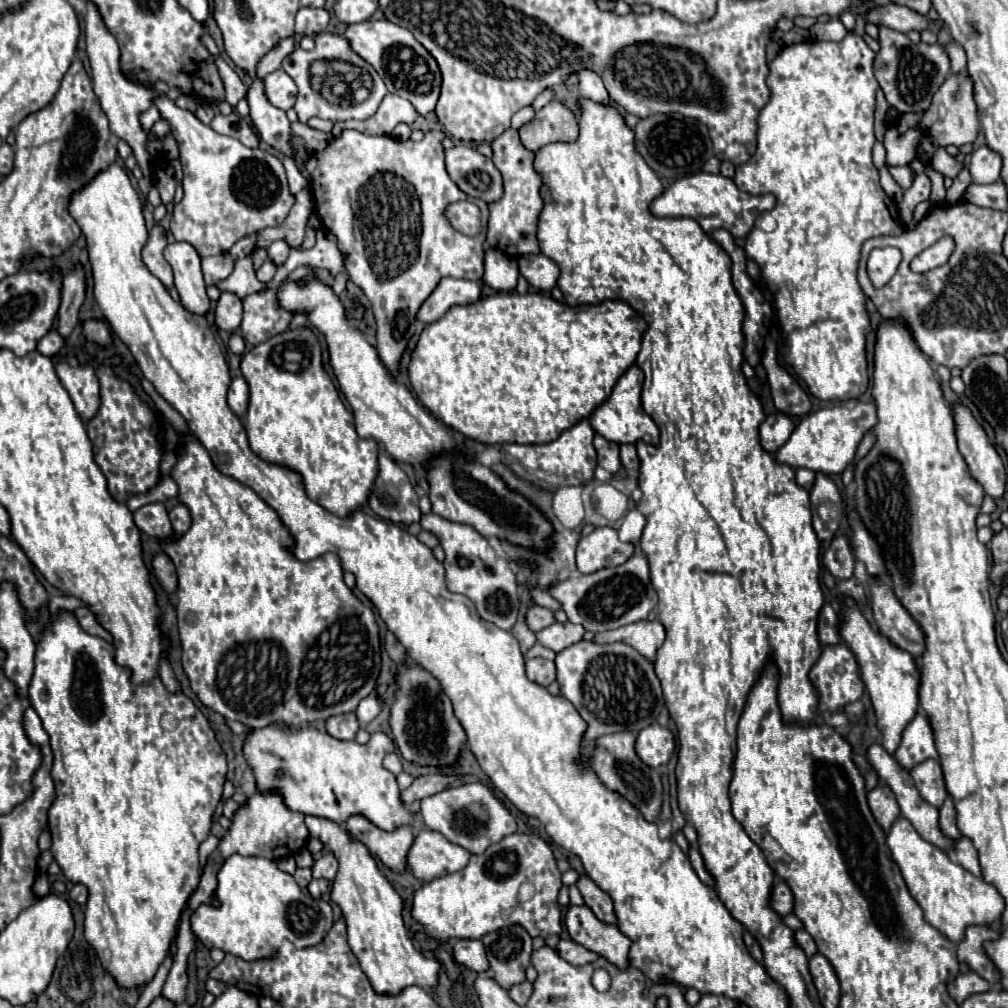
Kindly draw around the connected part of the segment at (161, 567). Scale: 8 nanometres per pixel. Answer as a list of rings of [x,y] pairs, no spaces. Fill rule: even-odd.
[[[157,555],[153,559],[153,569],[157,575],[157,581],[169,591],[173,593],[177,587],[177,575],[175,575],[175,567],[171,563],[171,559],[167,555]]]

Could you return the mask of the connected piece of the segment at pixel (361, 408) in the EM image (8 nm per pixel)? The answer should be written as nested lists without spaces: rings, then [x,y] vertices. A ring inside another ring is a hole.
[[[291,281],[279,287],[279,303],[283,309],[293,313],[307,311],[309,323],[323,331],[331,357],[329,363],[335,369],[341,391],[353,409],[359,437],[381,441],[393,459],[405,463],[425,463],[427,459],[437,457],[441,451],[453,451],[459,445],[433,415],[423,411],[409,389],[387,373],[377,351],[365,341],[363,333],[345,319],[343,303],[339,297],[335,297],[331,287],[323,285],[321,281],[313,281],[303,287],[297,281]]]

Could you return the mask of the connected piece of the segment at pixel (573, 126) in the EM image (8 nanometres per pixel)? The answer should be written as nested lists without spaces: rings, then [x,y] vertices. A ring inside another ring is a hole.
[[[551,101],[519,129],[519,137],[529,151],[537,151],[553,141],[573,141],[577,137],[577,119],[559,101]]]

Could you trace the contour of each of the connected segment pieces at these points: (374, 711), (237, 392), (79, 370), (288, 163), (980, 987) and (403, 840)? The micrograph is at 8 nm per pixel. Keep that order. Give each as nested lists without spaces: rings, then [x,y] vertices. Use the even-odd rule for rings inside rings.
[[[369,695],[365,697],[359,707],[357,707],[357,719],[361,725],[367,725],[371,723],[383,709],[383,699],[379,695]]]
[[[235,377],[231,381],[231,387],[229,387],[229,395],[227,395],[227,403],[231,407],[231,411],[237,415],[237,417],[243,417],[247,413],[247,405],[249,405],[249,389],[247,389],[247,383],[243,377]]]
[[[67,363],[57,365],[57,377],[61,379],[63,387],[67,389],[77,413],[81,415],[83,423],[91,421],[95,413],[99,411],[101,397],[99,397],[99,379],[95,371],[85,365],[85,367],[71,367]]]
[[[285,157],[285,159],[283,159],[283,165],[285,165],[285,169],[287,169],[287,179],[289,179],[289,189],[291,189],[291,193],[297,193],[297,191],[303,189],[305,185],[309,185],[309,183],[303,179],[303,175],[297,171],[297,167],[295,167],[295,163],[293,163],[291,157]]]
[[[975,971],[957,975],[957,977],[947,985],[949,995],[951,995],[959,1005],[961,1005],[969,995],[973,995],[973,993],[983,993],[983,991],[987,991],[987,989],[989,989],[987,981],[983,981],[983,977],[979,977]]]
[[[351,815],[345,821],[345,827],[355,839],[363,841],[367,849],[375,857],[379,857],[391,871],[405,871],[405,857],[415,837],[411,827],[383,831],[363,815]]]

